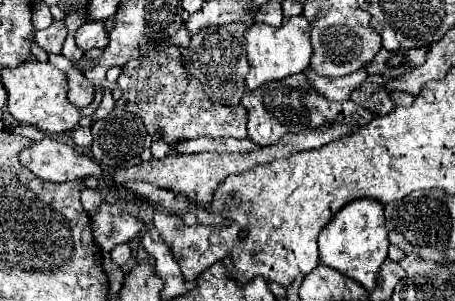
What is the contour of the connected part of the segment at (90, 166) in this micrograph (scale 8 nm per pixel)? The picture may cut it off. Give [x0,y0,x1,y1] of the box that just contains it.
[19,136,105,182]

